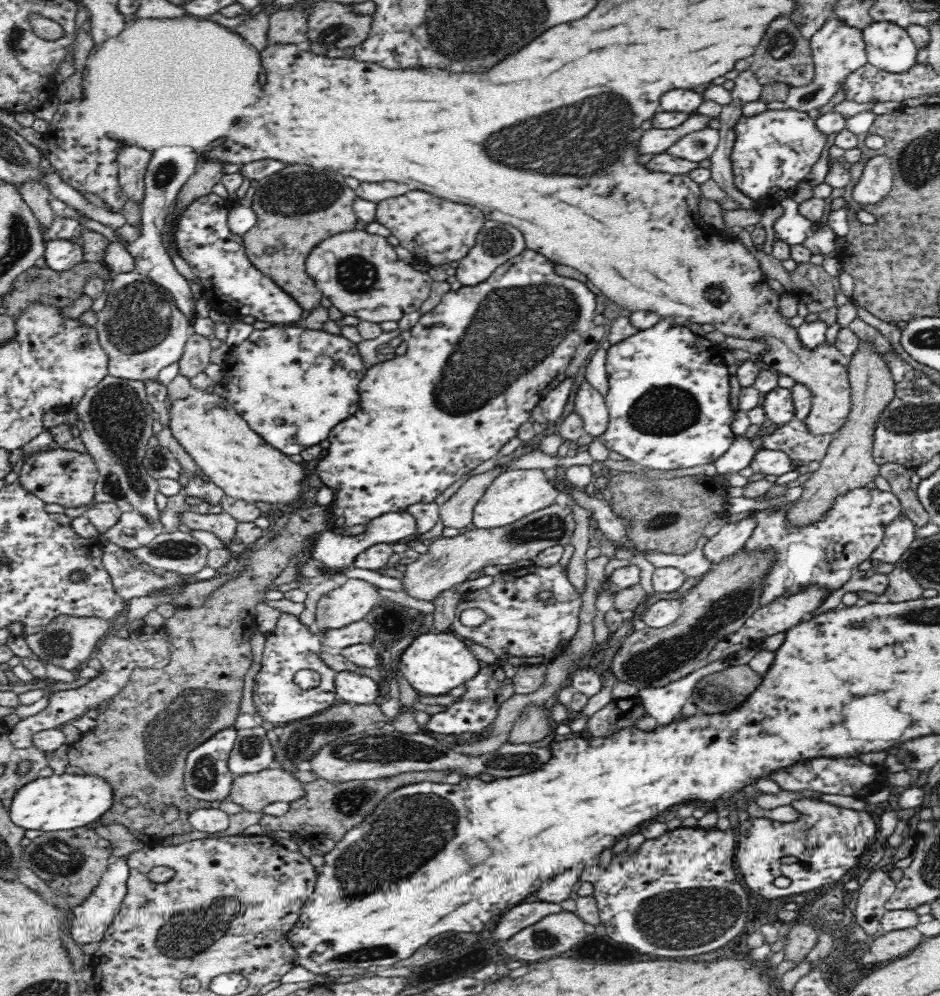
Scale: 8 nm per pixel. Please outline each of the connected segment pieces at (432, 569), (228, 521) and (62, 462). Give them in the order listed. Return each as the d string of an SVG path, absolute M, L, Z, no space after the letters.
M554 503L506 526L475 527L452 537L436 537L426 542L427 551L420 554L418 559L400 568L403 572L403 577L399 578L401 591L416 600L434 602L444 591L452 590L457 584L468 580L472 573L485 573L492 566L507 568L522 560L531 561L550 546L571 544L574 526L576 522L572 509Z
M180 512L178 514L180 524L188 526L191 530L206 530L216 534L227 546L230 540L236 537L237 524L239 523L228 513L200 513L200 512Z
M47 448L30 454L23 462L17 482L44 504L60 504L64 509L90 507L95 497L95 482L98 480L97 464L87 452Z

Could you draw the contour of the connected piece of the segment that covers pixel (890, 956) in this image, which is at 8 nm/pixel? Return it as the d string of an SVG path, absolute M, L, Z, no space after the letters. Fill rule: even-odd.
M915 928L890 930L882 936L874 937L870 944L866 944L866 952L876 958L876 962L899 959L914 950L921 942L923 936Z

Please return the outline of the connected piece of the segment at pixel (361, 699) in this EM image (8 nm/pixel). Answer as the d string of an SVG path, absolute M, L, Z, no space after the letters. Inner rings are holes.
M360 670L337 672L334 676L335 695L340 702L369 705L378 698L378 683L368 672Z

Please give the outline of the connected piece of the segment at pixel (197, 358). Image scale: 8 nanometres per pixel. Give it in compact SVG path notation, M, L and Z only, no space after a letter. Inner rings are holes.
M191 334L186 342L185 350L179 361L179 373L186 378L194 378L200 372L205 372L206 367L210 365L210 356L212 349L208 337Z

